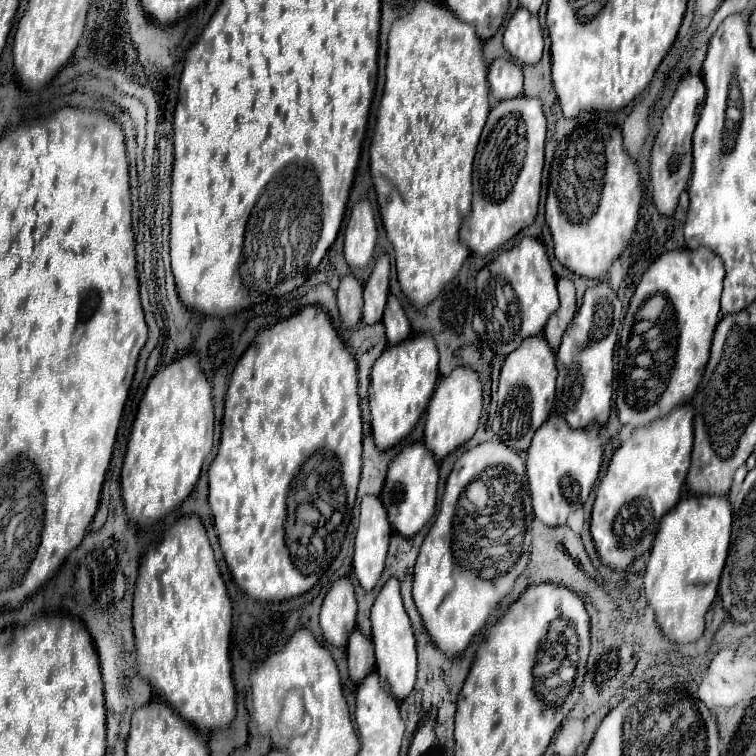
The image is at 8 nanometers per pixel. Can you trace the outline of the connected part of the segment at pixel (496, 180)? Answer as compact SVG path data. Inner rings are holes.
M520 96L492 108L474 158L472 214L460 228L460 240L474 254L486 256L498 250L534 222L542 188L544 138L546 118L538 98Z

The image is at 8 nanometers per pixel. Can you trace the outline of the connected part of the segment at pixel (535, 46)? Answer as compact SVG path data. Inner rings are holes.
M518 8L504 30L504 48L520 64L536 64L542 58L544 38L538 16Z

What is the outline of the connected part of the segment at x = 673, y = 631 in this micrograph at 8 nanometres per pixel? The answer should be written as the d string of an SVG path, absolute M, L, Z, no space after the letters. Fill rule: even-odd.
M722 496L684 498L676 504L674 510L670 510L662 518L658 534L654 538L650 560L646 566L646 574L644 574L644 590L646 590L648 604L656 612L656 622L660 624L660 630L672 642L688 644L688 642L696 642L704 634L704 628L706 628L704 616L718 594L720 574L728 556L730 528L732 528L732 508L730 508L730 502Z

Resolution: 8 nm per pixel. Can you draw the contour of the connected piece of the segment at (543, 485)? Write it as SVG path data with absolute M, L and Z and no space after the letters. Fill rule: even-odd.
M550 416L534 434L528 448L528 486L532 494L534 516L546 526L562 526L570 512L582 508L588 500L602 466L602 440L596 424L584 430L572 430L564 418Z

